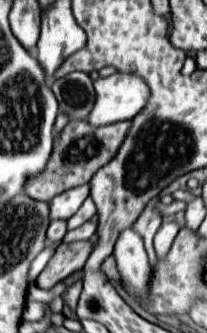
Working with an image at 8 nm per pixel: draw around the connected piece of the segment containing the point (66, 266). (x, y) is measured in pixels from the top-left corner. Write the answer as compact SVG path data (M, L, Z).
M84 240L84 242L72 242L66 244L62 242L56 250L56 254L52 256L52 260L48 262L48 266L42 270L42 274L38 276L36 284L42 290L50 290L56 286L56 282L64 280L66 276L70 276L74 270L84 268L90 252L94 250L94 242Z

